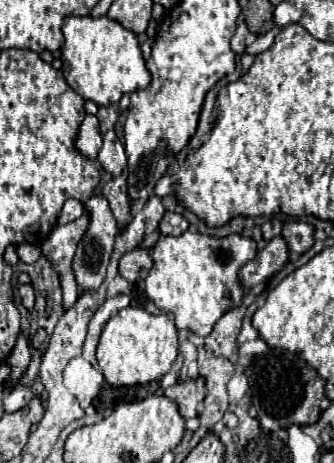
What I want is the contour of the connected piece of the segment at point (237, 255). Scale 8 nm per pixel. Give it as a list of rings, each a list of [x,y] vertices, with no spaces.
[[[187,230],[181,236],[161,236],[153,248],[153,268],[145,278],[147,298],[175,316],[177,330],[209,336],[217,320],[241,304],[245,286],[239,282],[239,270],[255,256],[257,242],[241,234],[215,238]]]

